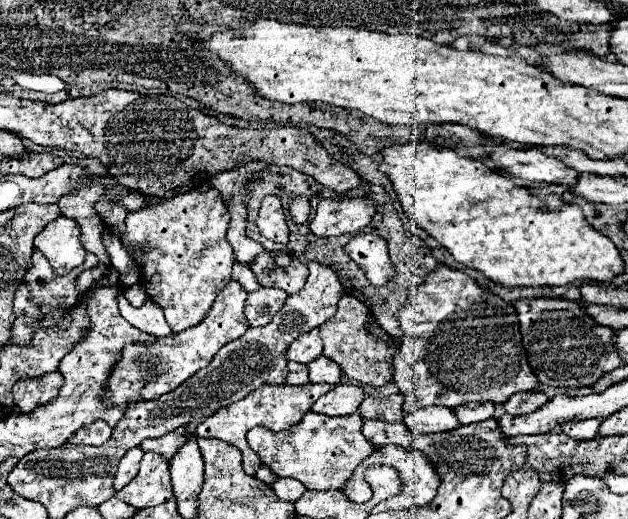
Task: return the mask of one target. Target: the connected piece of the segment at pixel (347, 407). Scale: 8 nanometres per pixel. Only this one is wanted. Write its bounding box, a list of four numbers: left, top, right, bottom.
[312,384,364,416]

